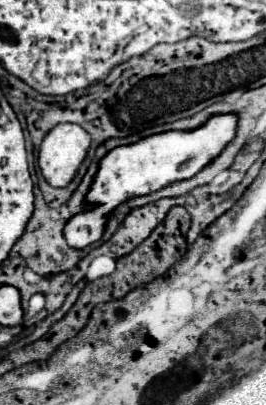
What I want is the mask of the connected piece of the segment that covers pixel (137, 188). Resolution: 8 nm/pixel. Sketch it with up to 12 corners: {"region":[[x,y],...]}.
{"region":[[237,113],[111,149],[65,223],[67,245],[99,241],[131,197],[195,177],[233,141]]}

